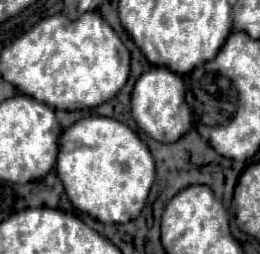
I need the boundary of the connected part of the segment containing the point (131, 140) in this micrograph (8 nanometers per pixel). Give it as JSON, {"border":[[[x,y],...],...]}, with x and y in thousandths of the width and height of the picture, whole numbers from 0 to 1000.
{"border":[[[350,453],[258,500],[227,547],[219,697],[281,815],[388,878],[496,878],[558,815],[596,705],[596,634],[565,571],[481,484]]]}

